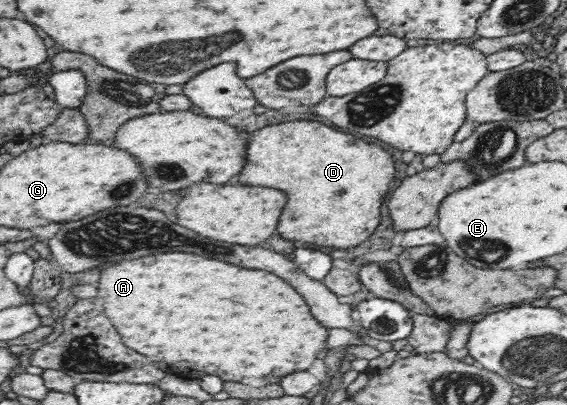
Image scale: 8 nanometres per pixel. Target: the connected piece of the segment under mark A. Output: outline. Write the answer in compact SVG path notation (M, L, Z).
M160 253L160 255L148 255L148 257L108 265L99 271L98 281L95 285L98 288L98 297L102 299L104 315L120 334L121 342L132 351L149 357L154 363L166 363L172 369L183 367L185 370L197 371L202 375L216 375L223 381L235 381L261 388L278 383L279 379L288 373L307 370L326 351L324 343L326 343L328 329L320 327L314 319L310 319L308 305L300 299L300 295L288 283L284 283L282 279L278 279L272 273L240 269L240 267L228 265L224 261L214 261L214 259L206 259L206 257L190 255L190 253Z

